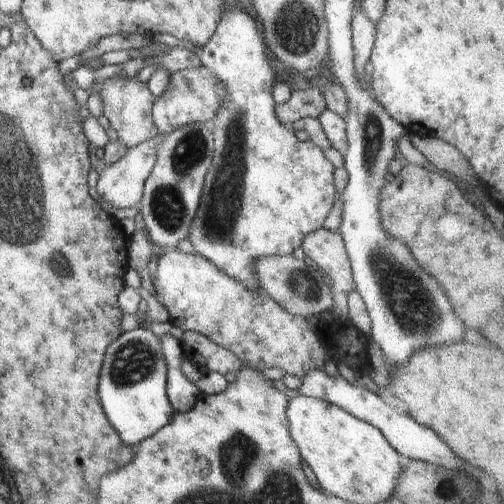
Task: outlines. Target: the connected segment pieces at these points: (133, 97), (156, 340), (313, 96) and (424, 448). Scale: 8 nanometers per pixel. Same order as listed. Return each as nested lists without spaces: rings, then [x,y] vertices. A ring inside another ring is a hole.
[[[108,78],[108,80],[98,80],[92,86],[91,92],[98,92],[102,97],[102,114],[106,116],[110,126],[128,149],[160,137],[152,122],[154,98],[146,84],[124,78]]]
[[[147,324],[124,332],[108,346],[100,372],[98,396],[110,426],[130,447],[134,448],[170,423],[175,410],[166,396],[166,362],[160,337],[155,336]]]
[[[311,87],[304,90],[292,92],[288,102],[276,106],[276,118],[282,122],[282,125],[292,124],[300,118],[317,118],[326,110],[324,96],[320,89]]]
[[[308,368],[306,376],[302,378],[302,384],[298,390],[287,390],[286,395],[289,398],[294,398],[296,394],[302,394],[302,396],[308,396],[313,398],[320,398],[320,400],[326,400],[328,404],[336,404],[340,408],[344,408],[346,412],[350,412],[352,416],[376,426],[386,441],[390,444],[391,448],[402,457],[404,461],[407,460],[422,460],[440,467],[446,467],[452,472],[458,472],[470,480],[474,480],[474,486],[481,486],[480,480],[476,480],[467,471],[465,466],[462,466],[452,448],[444,442],[444,438],[440,434],[436,434],[432,428],[428,428],[426,424],[420,424],[414,416],[410,414],[400,414],[394,406],[387,404],[384,401],[384,397],[378,396],[374,392],[368,390],[363,385],[351,383],[346,380],[341,374],[338,376],[330,376],[324,368]]]

